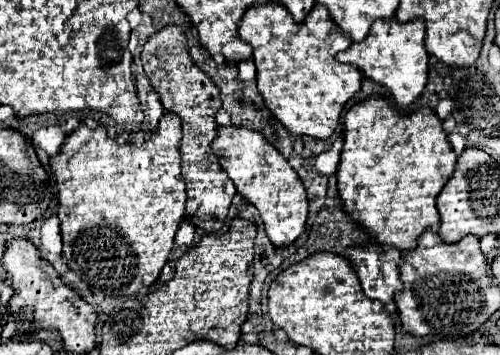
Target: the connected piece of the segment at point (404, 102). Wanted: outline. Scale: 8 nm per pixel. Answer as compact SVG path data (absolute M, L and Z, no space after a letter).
M395 19L375 21L365 41L353 43L347 51L337 55L337 61L357 65L357 69L361 69L361 73L367 79L383 85L387 93L393 97L393 101L405 109L421 97L427 83L429 55L425 51L423 41L425 41L425 25L421 19L409 23L397 23Z

